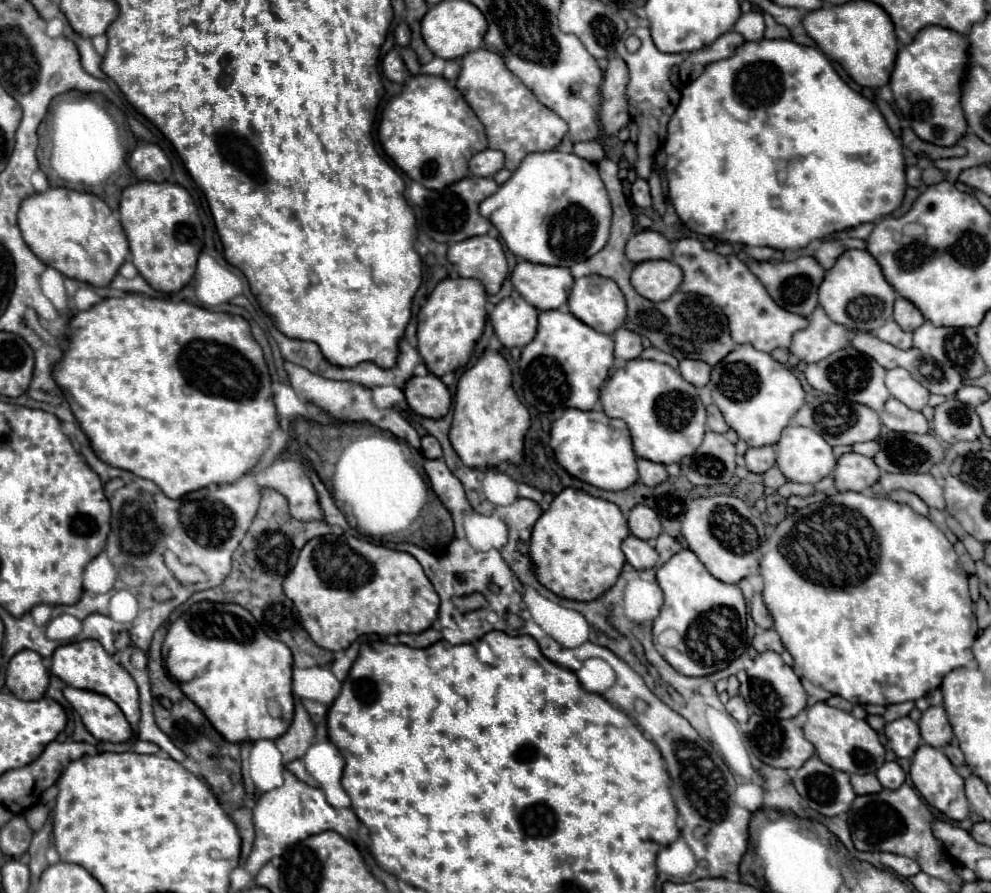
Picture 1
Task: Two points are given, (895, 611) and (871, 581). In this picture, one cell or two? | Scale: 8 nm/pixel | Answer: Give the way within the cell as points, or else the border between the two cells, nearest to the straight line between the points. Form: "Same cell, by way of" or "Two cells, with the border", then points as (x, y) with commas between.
Same cell, by way of (892, 593)

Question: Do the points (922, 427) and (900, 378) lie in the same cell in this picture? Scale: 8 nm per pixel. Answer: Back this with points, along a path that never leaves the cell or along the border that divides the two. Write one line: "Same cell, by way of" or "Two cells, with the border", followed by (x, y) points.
Two cells, with the border (891, 397), (900, 400), (901, 402), (903, 402), (903, 404), (905, 404), (905, 406), (907, 406), (907, 408), (910, 408), (911, 410), (925, 412)

